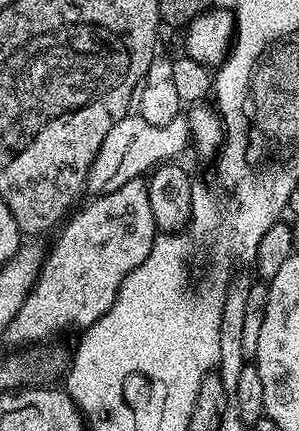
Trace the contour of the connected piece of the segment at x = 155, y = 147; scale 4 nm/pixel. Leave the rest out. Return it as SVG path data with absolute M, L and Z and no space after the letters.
M128 114L121 121L117 121L113 128L107 132L107 137L100 145L95 160L88 170L86 193L94 197L103 194L113 194L123 184L135 178L146 175L155 167L166 161L176 159L192 139L192 130L186 117L177 117L165 126L149 124L138 114Z

